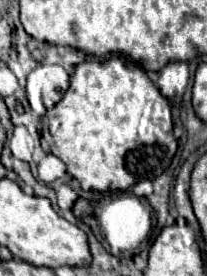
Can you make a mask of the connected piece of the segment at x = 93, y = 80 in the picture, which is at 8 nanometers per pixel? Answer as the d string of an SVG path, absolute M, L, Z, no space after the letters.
M124 57L80 63L70 77L70 87L64 97L46 111L42 138L48 141L51 153L64 161L66 171L80 181L84 191L126 191L142 179L154 179L170 167L178 149L168 99L162 97L140 66Z

